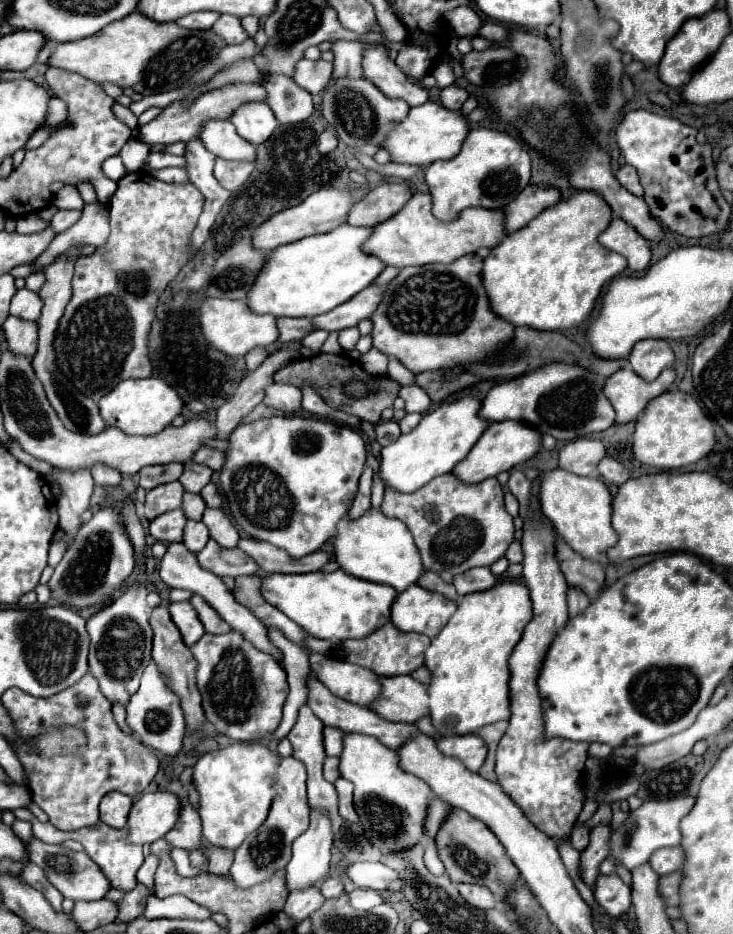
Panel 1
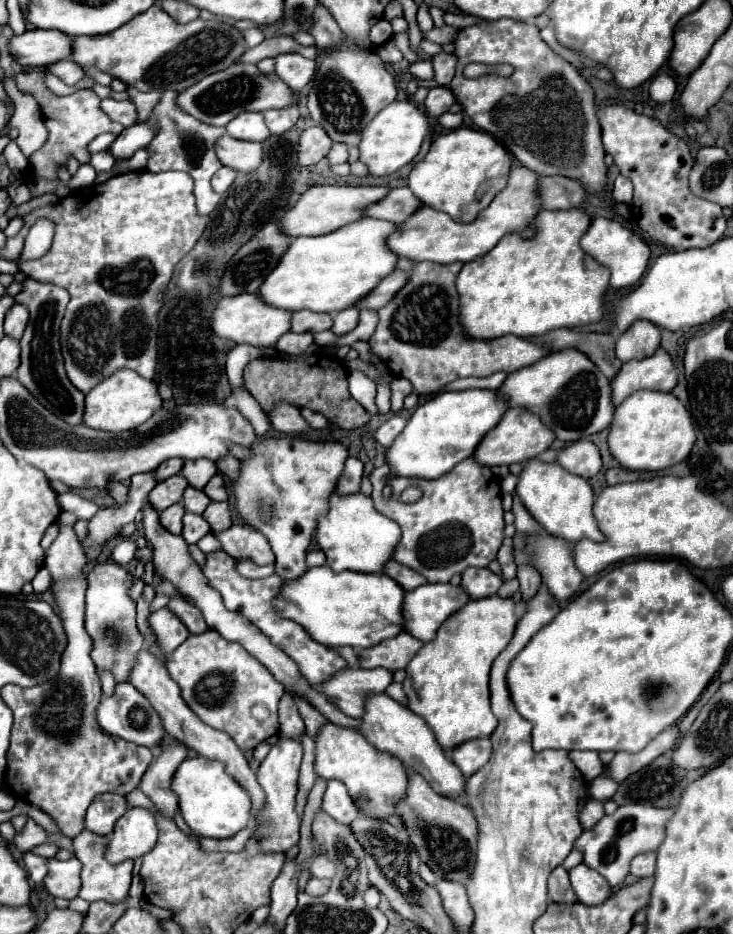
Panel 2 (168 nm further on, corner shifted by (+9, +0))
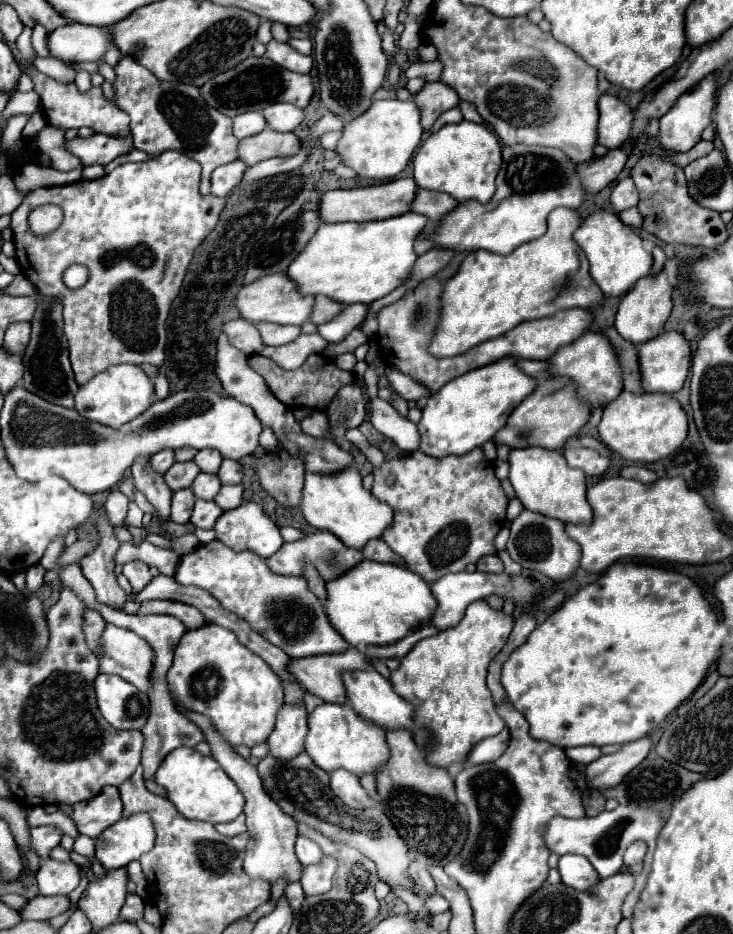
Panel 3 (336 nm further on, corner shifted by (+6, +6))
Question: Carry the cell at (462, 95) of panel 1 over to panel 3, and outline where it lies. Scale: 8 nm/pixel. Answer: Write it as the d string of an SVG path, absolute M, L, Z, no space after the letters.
M427 82L421 92L415 96L415 104L421 110L421 124L425 130L431 130L433 122L449 108L455 108L459 102L457 92L447 88L443 82Z

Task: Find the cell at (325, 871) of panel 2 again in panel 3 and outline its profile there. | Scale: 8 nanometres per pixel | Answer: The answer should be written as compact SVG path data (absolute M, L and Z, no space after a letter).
M299 836L299 838L297 838L295 854L297 854L297 858L299 858L299 862L301 862L303 866L319 864L319 862L321 862L321 858L325 856L325 854L323 854L323 850L321 850L315 842L311 842L309 838L303 838L303 836Z

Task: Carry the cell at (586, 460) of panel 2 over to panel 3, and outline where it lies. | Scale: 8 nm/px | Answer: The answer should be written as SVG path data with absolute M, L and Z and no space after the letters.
M583 446L565 448L563 454L565 454L569 466L583 470L587 476L599 476L609 466L609 458L599 454L595 448L583 448Z

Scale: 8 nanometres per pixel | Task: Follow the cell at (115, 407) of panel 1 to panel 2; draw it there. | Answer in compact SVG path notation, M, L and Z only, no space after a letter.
M118 370L86 394L82 424L96 430L108 430L108 432L132 430L134 426L140 426L142 422L146 422L160 406L162 406L162 398L152 380L142 378L134 370Z

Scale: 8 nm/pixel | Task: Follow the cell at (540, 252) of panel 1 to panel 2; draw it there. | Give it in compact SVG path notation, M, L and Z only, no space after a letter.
M542 210L538 218L534 220L536 236L530 240L522 240L522 236L504 236L496 248L492 248L486 256L472 260L462 266L458 278L456 278L456 290L460 296L460 312L458 320L462 324L462 330L468 338L474 340L490 340L500 338L506 334L514 336L542 336L548 330L556 328L576 328L584 324L600 322L604 316L604 294L608 290L608 278L606 270L592 262L588 254L582 254L582 248L578 246L582 234L590 226L588 214L578 210L560 210L550 212Z

